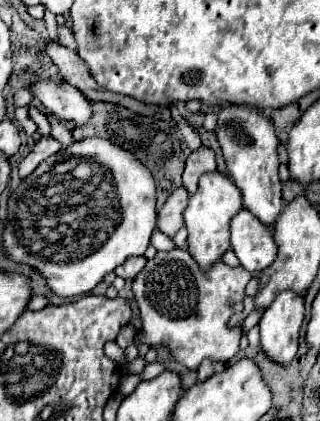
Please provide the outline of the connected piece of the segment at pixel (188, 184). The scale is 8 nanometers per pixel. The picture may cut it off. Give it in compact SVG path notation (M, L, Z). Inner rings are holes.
M198 148L194 150L188 160L186 160L186 168L184 168L184 174L182 174L182 180L184 180L184 188L192 194L196 194L196 188L198 188L198 178L206 172L214 172L218 166L216 166L216 154L214 150L210 148Z

